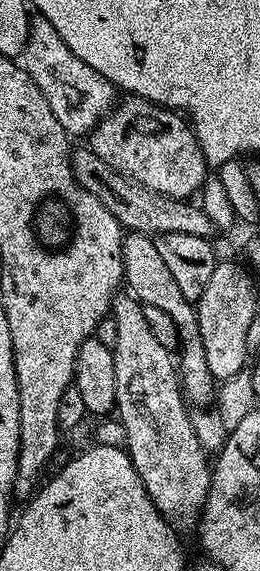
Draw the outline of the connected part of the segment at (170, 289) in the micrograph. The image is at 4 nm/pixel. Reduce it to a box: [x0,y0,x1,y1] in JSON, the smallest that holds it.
[122,232,216,402]

